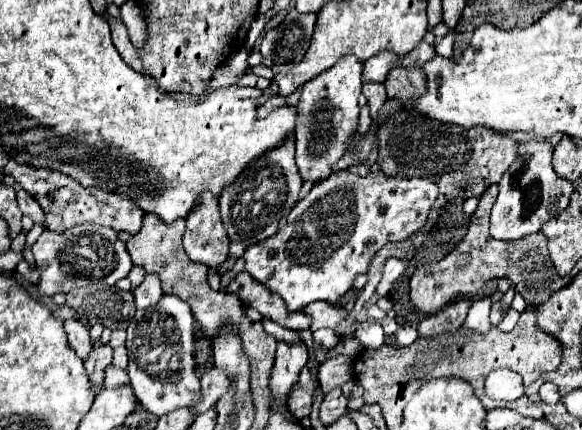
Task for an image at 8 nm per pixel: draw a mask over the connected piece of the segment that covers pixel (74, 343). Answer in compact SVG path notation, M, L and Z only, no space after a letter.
M64 320L64 330L68 334L68 344L72 346L72 350L84 360L92 348L92 342L90 342L90 336L88 336L88 328L78 322L78 320Z

